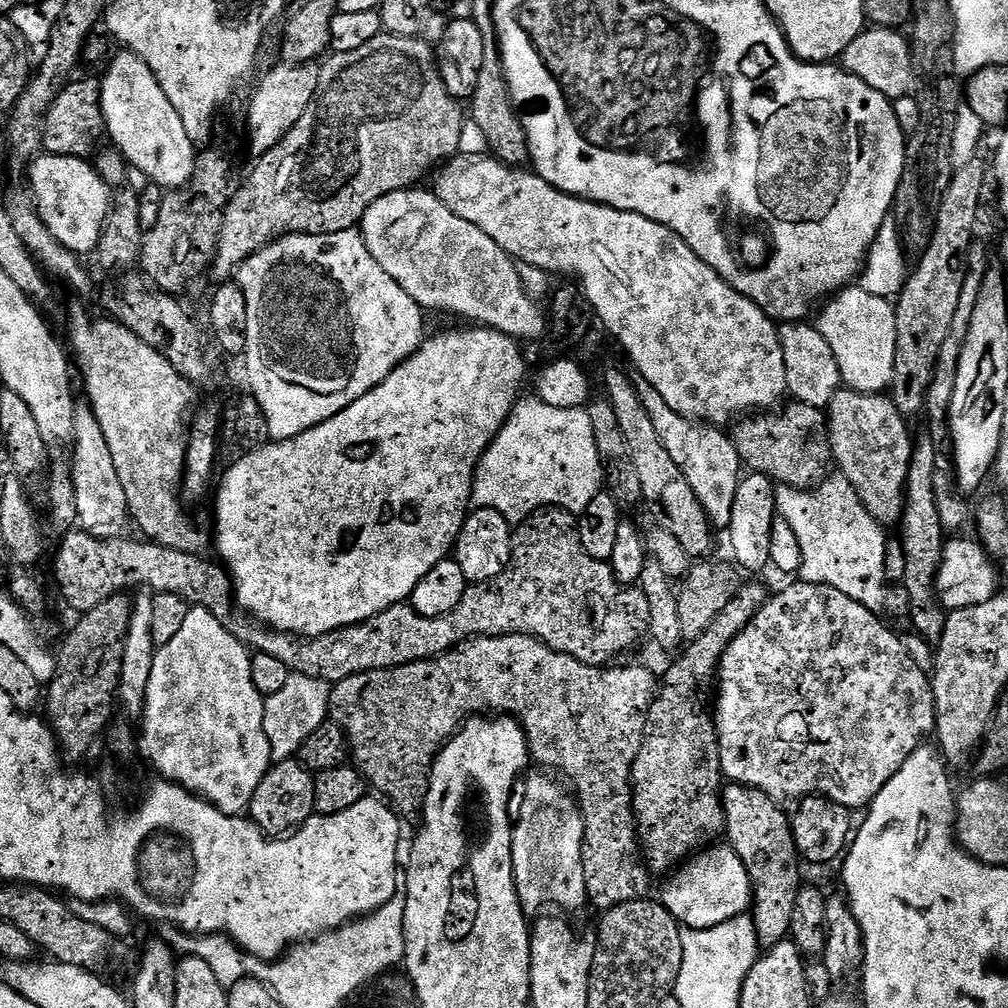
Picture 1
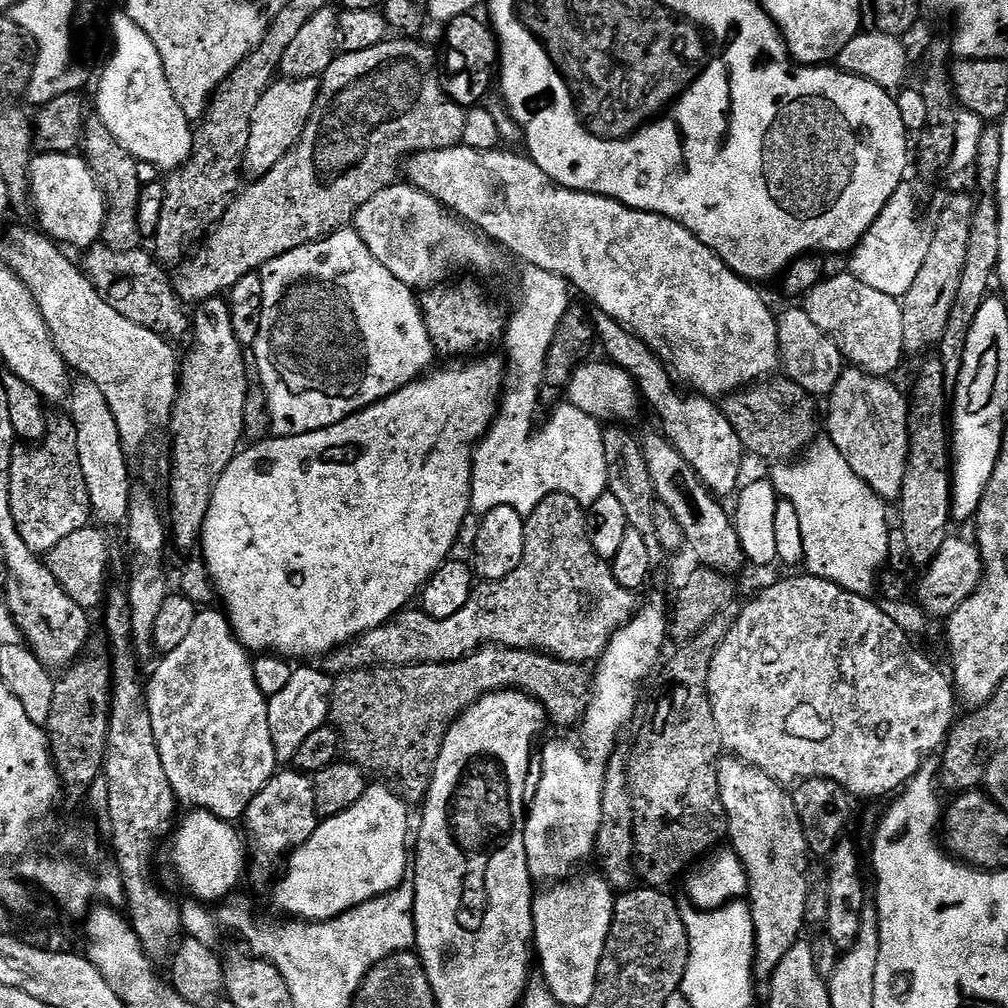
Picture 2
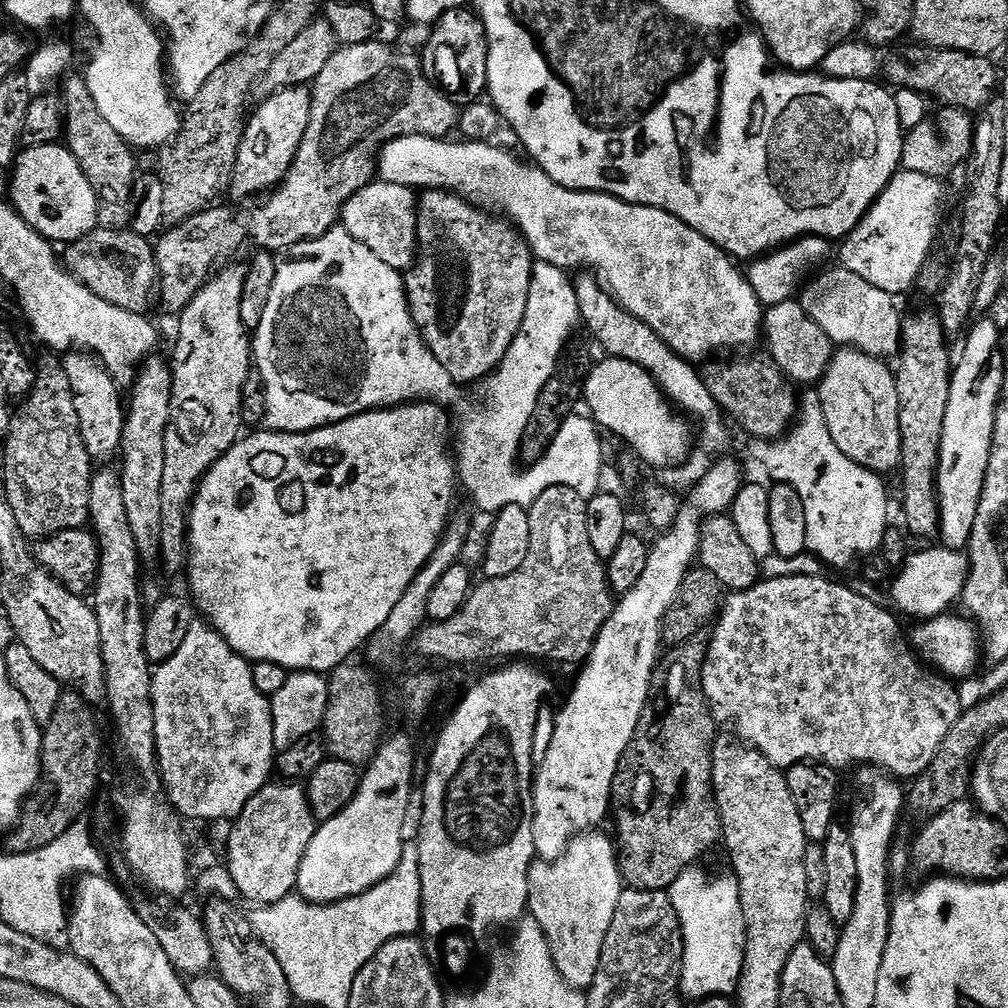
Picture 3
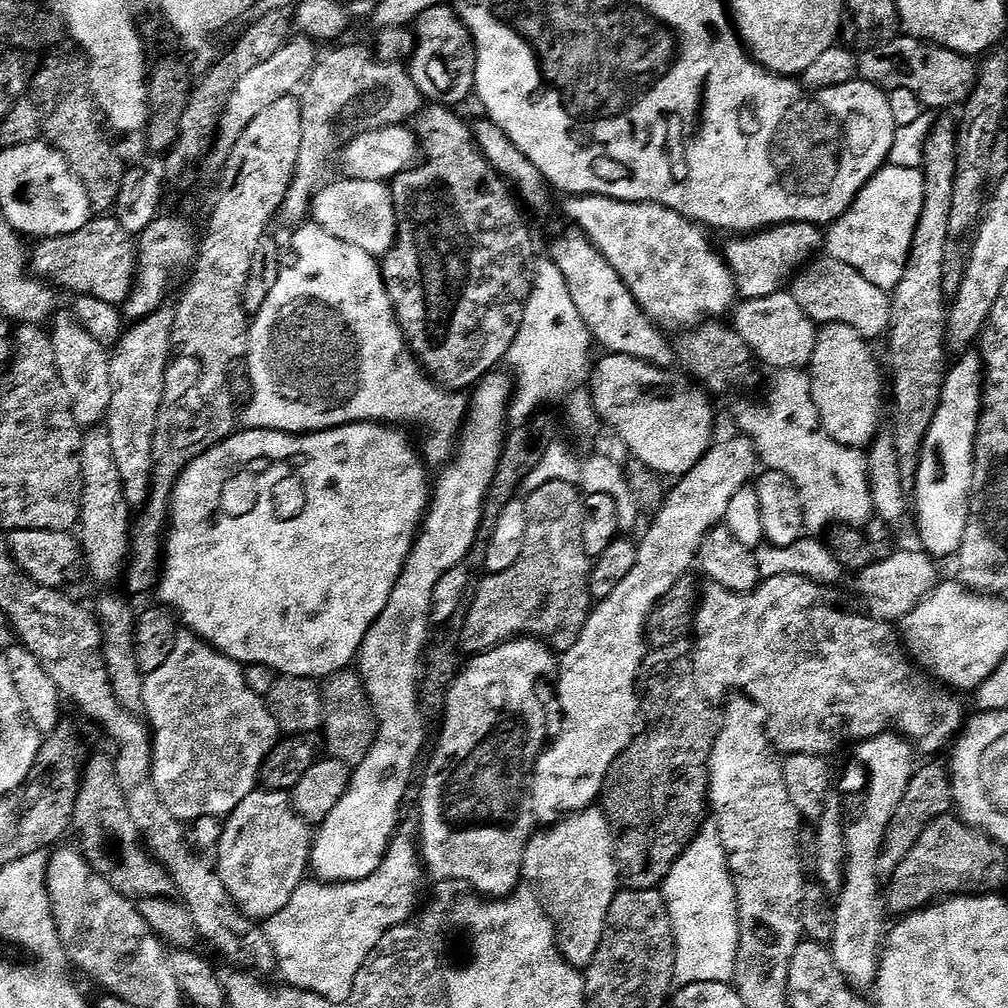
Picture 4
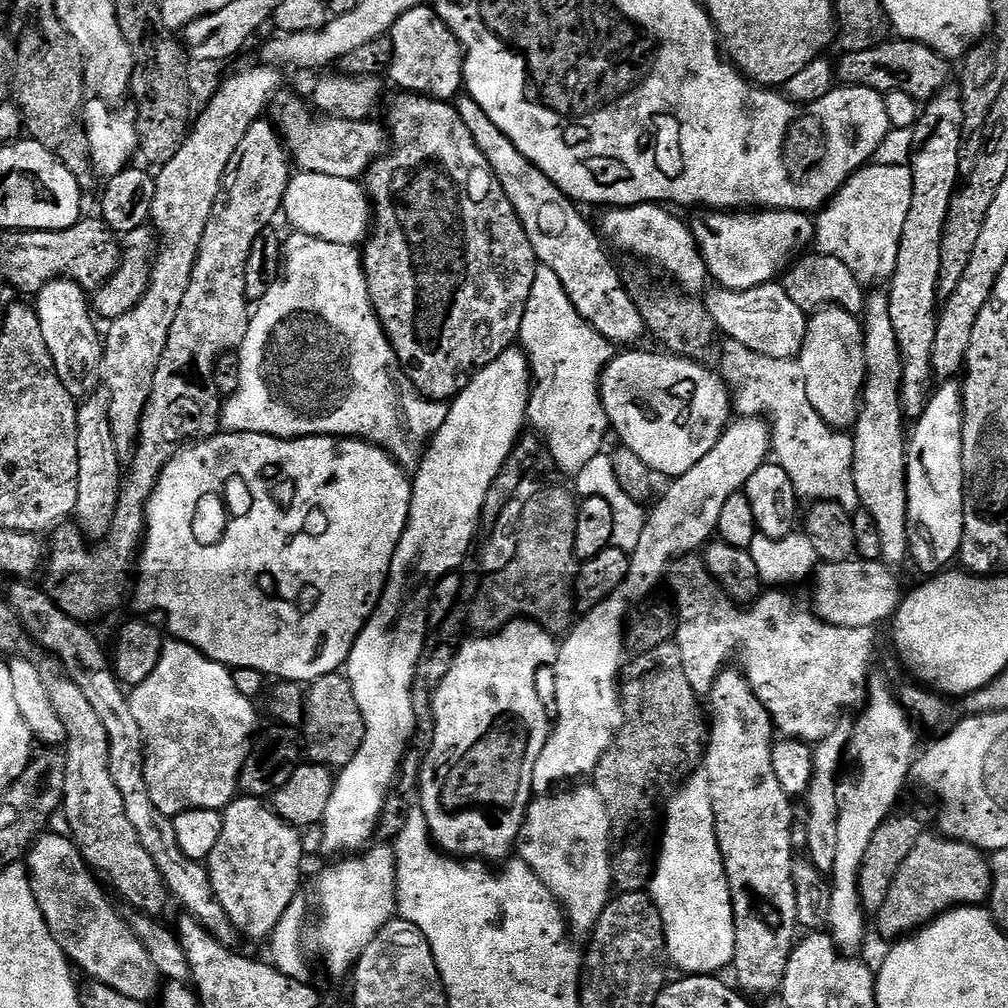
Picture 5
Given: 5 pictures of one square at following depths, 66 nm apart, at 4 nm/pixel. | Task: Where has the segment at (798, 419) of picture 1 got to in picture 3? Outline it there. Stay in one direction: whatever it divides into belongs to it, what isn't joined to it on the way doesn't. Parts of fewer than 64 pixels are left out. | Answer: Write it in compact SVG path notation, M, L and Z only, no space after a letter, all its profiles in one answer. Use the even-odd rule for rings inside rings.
M761 354L748 356L745 360L732 360L729 364L712 363L703 365L704 385L706 390L710 390L714 402L725 417L732 419L733 416L760 442L775 440L789 431L790 425L797 419L796 396L792 390L793 385L771 356Z

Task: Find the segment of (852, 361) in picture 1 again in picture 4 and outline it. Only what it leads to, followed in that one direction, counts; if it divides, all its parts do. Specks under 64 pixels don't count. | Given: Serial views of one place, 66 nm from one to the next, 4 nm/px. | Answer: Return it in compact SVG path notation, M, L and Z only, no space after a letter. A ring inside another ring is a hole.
M831 258L820 259L813 259L791 281L790 291L794 302L798 302L798 306L802 306L804 313L817 325L845 324L854 326L854 330L858 330L858 334L863 336L883 337L892 322L892 301L889 293L868 282L858 270L845 262Z

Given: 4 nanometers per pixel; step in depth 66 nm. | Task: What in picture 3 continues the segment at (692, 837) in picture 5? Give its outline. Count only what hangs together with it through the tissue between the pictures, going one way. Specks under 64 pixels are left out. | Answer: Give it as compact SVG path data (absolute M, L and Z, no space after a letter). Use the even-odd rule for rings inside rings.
M689 866L680 873L667 889L672 909L676 912L679 935L684 935L684 957L678 960L678 988L688 996L707 998L709 996L731 997L740 983L740 970L744 964L744 922L738 918L738 892L733 881L712 881L699 866Z

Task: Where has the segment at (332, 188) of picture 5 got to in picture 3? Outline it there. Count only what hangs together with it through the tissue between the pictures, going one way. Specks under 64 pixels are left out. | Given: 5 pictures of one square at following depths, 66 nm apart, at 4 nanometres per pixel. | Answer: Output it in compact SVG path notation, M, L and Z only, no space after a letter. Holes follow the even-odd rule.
M374 180L345 201L342 207L342 227L364 247L397 272L404 272L415 261L416 210L418 202L413 189Z

